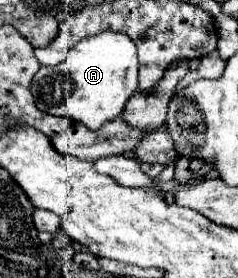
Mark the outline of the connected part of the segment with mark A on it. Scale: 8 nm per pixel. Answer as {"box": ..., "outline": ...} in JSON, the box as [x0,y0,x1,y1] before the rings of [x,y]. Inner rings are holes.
{"box":[30,31,138,131],"outline":[[[104,31],[82,39],[68,53],[64,63],[56,67],[42,67],[30,89],[40,111],[78,121],[90,131],[98,131],[104,123],[122,113],[126,101],[138,89],[136,45],[128,35],[114,31]]]}

